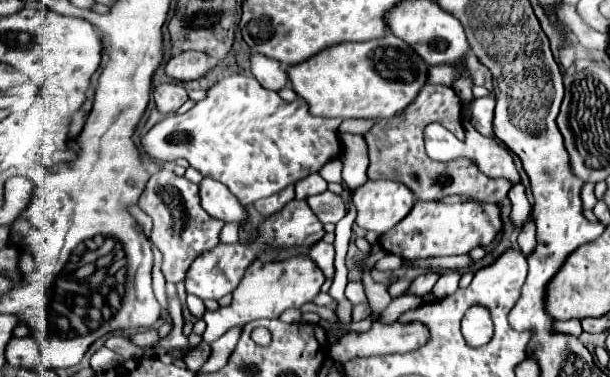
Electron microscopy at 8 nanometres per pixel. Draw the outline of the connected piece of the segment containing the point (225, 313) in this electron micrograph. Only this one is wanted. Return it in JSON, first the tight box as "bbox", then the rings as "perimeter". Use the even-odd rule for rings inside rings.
{"bbox":[203,256,325,344],"perimeter":[[[297,256],[285,262],[253,262],[247,274],[243,276],[241,284],[233,292],[233,302],[225,308],[219,308],[215,312],[205,312],[203,320],[207,324],[203,332],[203,340],[207,344],[221,338],[231,326],[247,324],[251,320],[259,318],[279,318],[281,312],[287,308],[301,308],[307,302],[313,302],[313,298],[319,294],[321,284],[325,282],[323,272],[317,268],[317,264],[307,256]]]}

